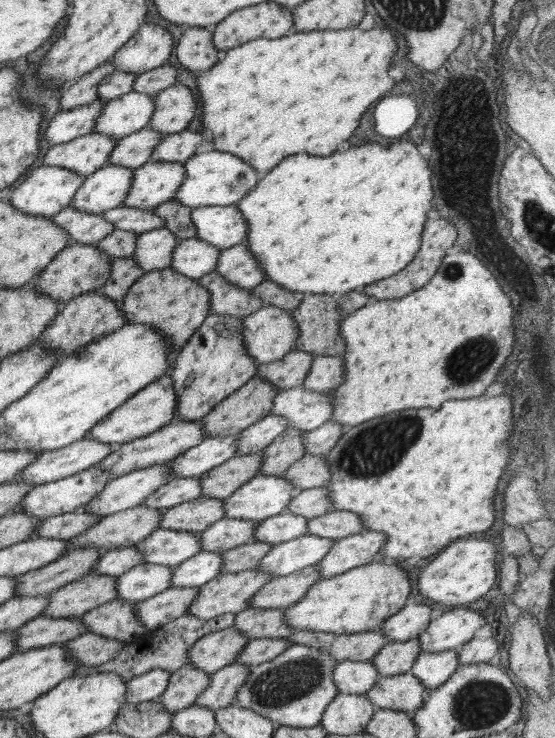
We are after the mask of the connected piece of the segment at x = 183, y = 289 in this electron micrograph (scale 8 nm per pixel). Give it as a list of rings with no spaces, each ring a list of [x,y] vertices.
[[[168,266],[144,273],[130,286],[121,306],[126,324],[152,325],[152,329],[160,330],[177,353],[211,314],[212,302],[210,293],[197,283],[197,279],[188,278]]]

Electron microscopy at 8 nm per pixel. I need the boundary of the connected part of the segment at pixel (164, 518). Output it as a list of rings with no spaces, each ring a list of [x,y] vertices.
[[[200,496],[165,509],[159,520],[159,528],[201,532],[225,516],[223,499]]]

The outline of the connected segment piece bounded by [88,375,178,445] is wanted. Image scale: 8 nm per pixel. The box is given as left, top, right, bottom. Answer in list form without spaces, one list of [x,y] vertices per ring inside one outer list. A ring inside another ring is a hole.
[[[169,375],[162,376],[160,380],[152,384],[148,384],[146,388],[136,392],[134,396],[125,400],[118,408],[110,412],[95,427],[92,427],[88,435],[94,440],[104,444],[128,443],[136,438],[148,436],[157,430],[160,430],[164,425],[174,422],[175,410],[177,407],[178,397],[172,378]]]

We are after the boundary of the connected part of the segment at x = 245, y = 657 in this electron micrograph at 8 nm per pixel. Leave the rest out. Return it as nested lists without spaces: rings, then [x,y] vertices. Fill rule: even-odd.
[[[287,638],[250,639],[234,661],[248,666],[259,665],[274,660],[290,646],[292,644]]]

